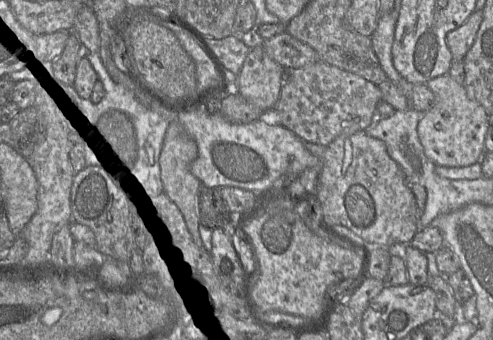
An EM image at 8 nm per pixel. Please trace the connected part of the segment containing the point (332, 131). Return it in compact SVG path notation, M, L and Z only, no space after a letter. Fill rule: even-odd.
M317 61L295 69L291 80L283 84L274 108L281 124L302 141L328 146L339 136L350 136L365 131L377 119L376 107L380 101L383 101L382 92L376 84L326 62Z

